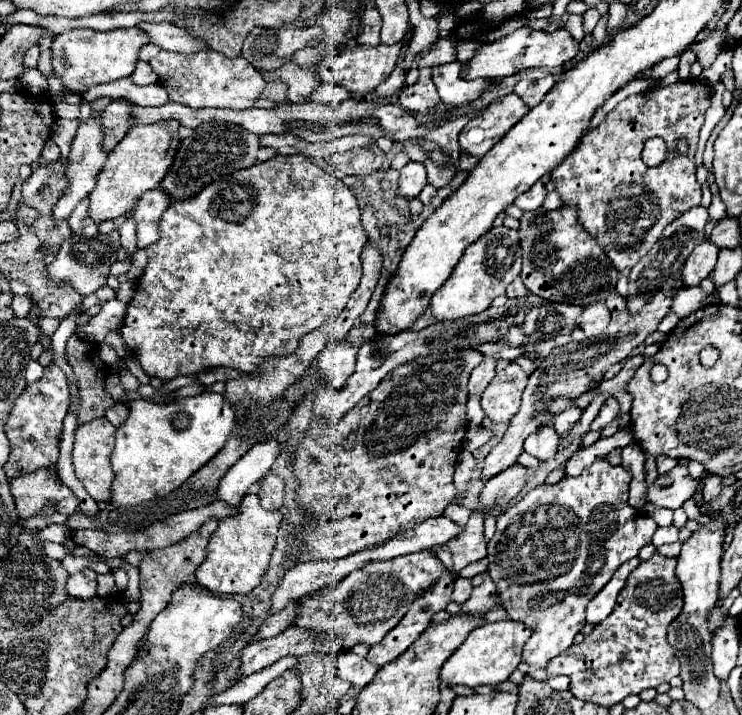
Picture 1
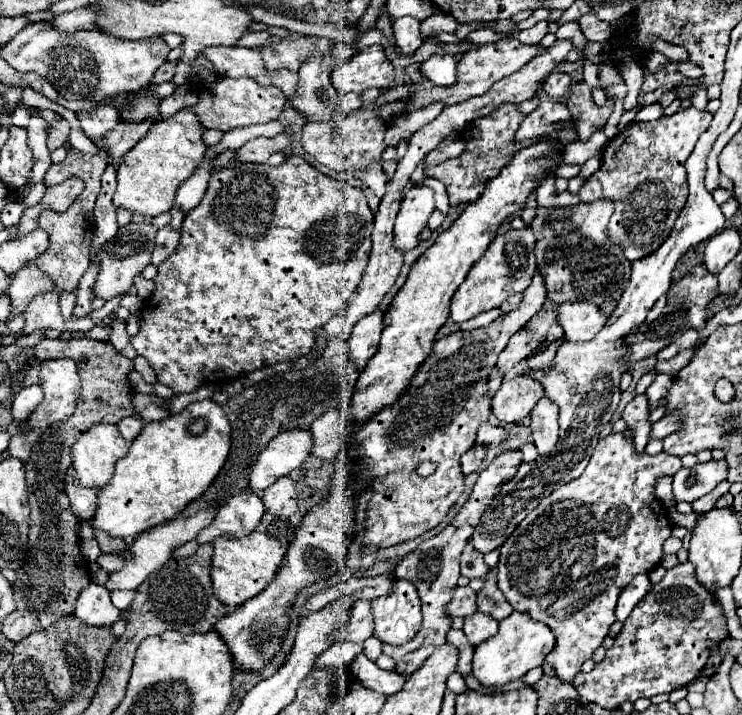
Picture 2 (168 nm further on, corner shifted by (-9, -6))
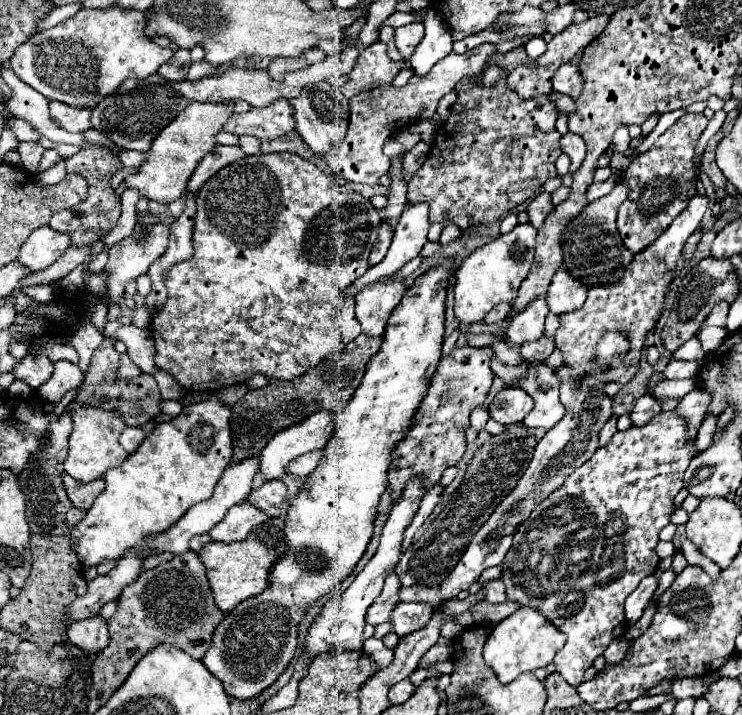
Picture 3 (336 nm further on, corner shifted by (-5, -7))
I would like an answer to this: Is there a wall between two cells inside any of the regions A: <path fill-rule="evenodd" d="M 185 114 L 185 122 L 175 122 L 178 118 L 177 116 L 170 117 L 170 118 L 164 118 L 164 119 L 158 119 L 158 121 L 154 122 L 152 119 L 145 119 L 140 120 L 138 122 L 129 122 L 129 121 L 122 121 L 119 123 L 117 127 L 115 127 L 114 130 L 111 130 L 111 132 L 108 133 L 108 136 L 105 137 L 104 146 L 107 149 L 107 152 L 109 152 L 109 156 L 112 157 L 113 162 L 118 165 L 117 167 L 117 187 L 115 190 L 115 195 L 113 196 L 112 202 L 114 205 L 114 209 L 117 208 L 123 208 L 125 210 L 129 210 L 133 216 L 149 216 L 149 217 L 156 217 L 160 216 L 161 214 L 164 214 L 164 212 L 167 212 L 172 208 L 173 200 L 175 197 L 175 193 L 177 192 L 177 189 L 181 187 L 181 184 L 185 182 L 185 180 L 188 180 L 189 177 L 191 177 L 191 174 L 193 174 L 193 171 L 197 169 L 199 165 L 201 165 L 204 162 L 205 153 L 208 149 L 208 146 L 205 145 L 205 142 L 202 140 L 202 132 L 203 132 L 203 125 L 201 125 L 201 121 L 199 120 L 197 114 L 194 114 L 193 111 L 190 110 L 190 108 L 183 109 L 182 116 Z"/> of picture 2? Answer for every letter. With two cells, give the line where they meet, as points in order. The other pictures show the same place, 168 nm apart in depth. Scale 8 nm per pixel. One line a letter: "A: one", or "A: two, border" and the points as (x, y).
A: two, border (155, 122), (148, 132), (120, 158), (118, 165)

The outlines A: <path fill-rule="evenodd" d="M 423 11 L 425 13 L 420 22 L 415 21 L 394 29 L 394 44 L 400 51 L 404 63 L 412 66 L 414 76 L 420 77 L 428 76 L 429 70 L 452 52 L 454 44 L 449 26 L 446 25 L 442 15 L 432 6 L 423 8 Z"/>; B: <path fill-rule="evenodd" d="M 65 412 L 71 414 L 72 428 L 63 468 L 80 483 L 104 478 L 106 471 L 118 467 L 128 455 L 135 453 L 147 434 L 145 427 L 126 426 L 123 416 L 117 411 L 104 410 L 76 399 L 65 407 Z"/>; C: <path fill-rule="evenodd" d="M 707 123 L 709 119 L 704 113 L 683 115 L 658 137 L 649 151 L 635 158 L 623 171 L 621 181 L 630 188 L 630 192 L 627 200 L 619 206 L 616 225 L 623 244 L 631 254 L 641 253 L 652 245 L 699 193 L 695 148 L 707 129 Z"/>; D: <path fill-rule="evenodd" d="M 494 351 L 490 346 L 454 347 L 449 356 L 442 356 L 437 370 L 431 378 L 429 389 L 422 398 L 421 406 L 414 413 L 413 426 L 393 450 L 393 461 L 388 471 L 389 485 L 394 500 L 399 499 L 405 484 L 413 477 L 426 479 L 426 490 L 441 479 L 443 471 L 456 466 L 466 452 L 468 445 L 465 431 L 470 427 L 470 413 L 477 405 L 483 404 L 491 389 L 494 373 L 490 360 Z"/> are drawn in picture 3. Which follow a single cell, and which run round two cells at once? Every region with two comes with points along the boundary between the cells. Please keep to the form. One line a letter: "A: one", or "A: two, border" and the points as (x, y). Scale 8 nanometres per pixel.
A: two, border (420, 21), (423, 25), (423, 35), (408, 57), (407, 63)
B: two, border (126, 426), (120, 432), (118, 443), (128, 454)
C: one
D: one

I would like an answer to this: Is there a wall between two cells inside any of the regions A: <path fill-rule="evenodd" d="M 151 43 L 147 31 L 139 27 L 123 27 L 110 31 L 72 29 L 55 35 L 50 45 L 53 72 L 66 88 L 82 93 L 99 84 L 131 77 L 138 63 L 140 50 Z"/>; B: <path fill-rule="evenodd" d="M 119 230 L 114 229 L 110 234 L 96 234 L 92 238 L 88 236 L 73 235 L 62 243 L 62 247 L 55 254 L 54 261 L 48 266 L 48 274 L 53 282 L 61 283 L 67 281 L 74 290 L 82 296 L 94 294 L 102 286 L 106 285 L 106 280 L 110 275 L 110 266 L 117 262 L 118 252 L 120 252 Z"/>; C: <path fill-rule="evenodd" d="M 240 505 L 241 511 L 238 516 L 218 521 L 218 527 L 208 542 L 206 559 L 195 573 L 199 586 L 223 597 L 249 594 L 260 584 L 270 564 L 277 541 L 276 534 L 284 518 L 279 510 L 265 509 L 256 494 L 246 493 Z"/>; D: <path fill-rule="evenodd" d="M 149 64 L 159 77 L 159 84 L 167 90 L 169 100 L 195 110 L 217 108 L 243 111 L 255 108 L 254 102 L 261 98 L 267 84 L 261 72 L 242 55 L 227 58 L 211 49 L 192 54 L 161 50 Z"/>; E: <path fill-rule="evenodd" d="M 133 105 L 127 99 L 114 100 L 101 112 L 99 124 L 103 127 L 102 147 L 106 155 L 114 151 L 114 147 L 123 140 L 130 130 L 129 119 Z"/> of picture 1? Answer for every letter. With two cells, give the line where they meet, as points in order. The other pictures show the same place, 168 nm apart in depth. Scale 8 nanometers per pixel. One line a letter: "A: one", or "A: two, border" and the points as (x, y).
A: one
B: one
C: one
D: one
E: one

